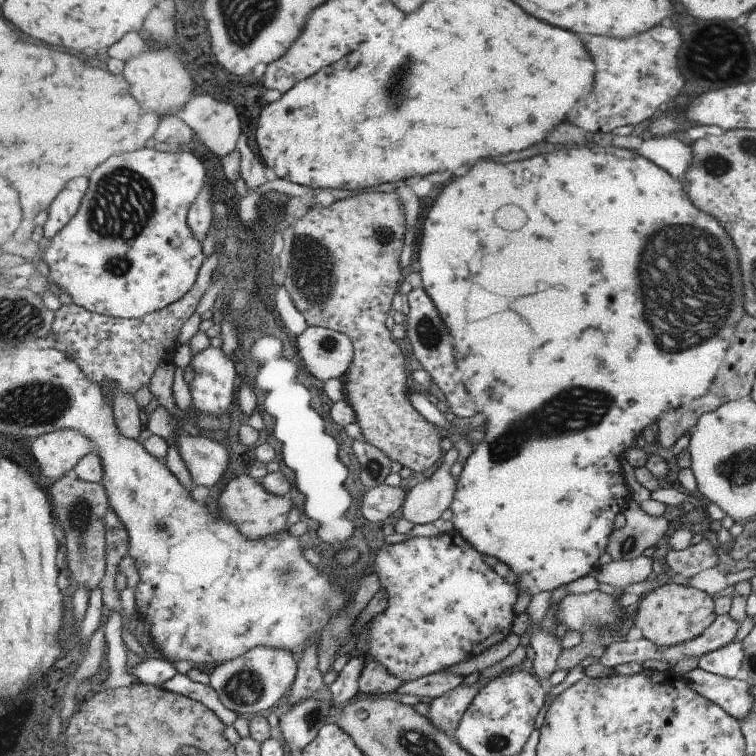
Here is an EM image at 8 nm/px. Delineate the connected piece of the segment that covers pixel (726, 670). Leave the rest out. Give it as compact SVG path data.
M731 641L725 646L707 653L699 658L699 666L703 670L709 671L714 675L719 675L728 679L741 676L741 665L744 650L742 641Z

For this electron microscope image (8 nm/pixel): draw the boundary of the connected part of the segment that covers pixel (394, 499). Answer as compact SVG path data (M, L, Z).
M385 483L374 489L367 490L363 500L363 514L371 522L385 522L393 520L393 514L401 510L405 502L405 489L389 486Z

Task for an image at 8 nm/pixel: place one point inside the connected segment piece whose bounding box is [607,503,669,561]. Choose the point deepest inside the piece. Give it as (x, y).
(641, 531)

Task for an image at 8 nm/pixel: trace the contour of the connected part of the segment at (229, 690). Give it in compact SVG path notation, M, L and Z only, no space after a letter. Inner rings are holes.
M260 646L239 658L209 669L210 685L219 693L227 708L239 715L253 717L255 714L267 712L269 708L274 709L283 696L291 693L291 686L294 686L298 673L298 659L289 649Z

